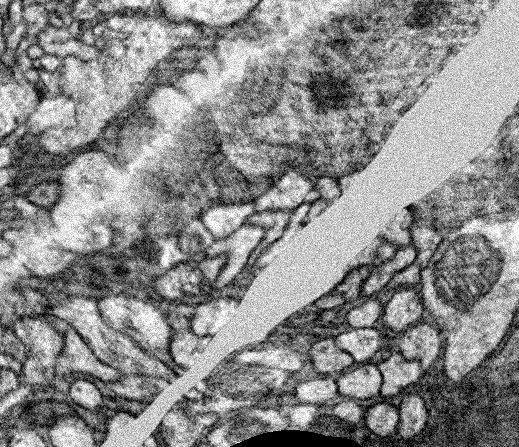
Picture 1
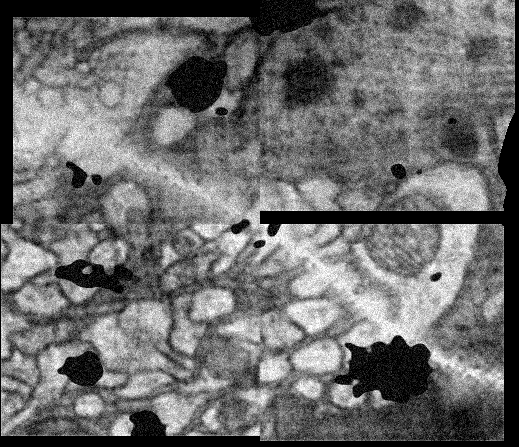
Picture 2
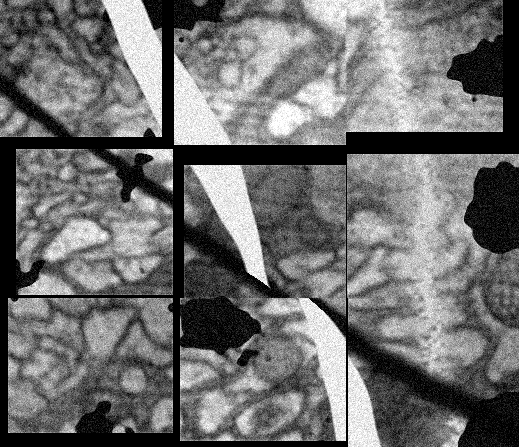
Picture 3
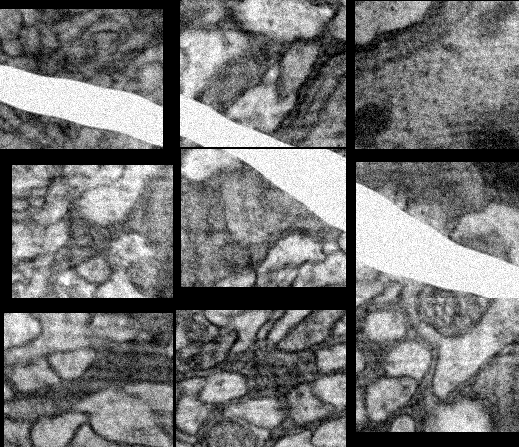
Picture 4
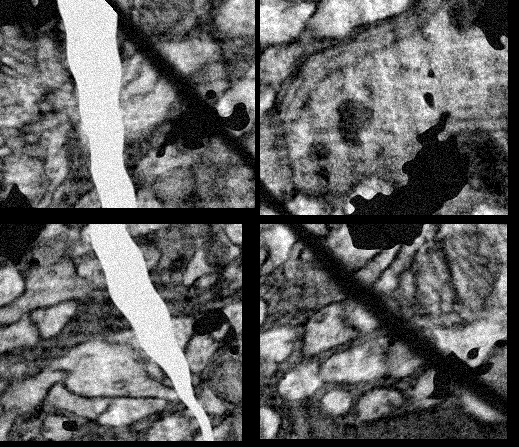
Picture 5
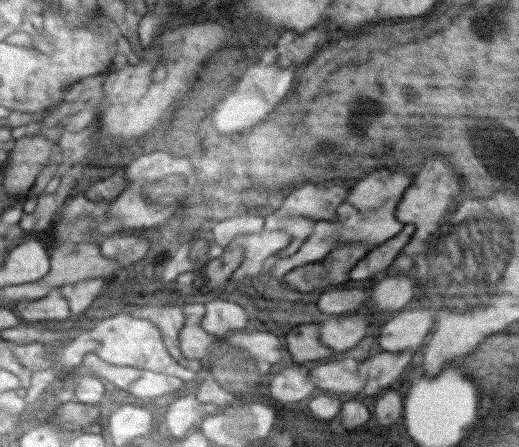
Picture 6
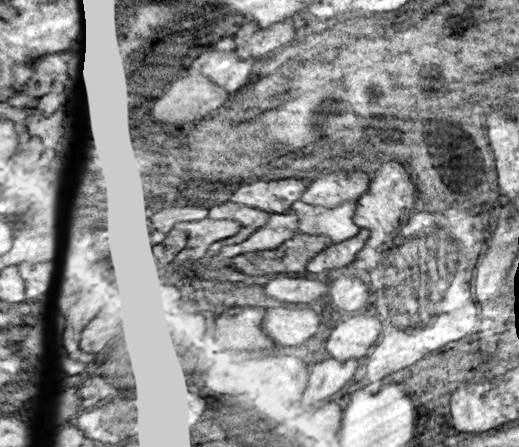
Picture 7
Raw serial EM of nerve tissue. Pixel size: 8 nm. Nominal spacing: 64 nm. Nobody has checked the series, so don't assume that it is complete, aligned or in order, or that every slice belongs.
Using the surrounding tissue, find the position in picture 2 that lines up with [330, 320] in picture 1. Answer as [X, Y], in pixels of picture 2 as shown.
[269, 289]

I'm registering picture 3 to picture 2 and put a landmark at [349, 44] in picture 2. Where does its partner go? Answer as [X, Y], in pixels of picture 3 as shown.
[442, 55]

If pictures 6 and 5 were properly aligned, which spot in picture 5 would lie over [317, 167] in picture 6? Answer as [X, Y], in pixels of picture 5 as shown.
[309, 173]

